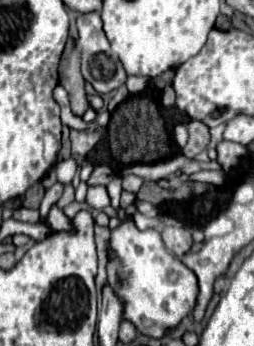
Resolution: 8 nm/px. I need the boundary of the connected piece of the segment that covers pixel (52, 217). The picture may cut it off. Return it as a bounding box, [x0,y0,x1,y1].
[47,206,73,232]

